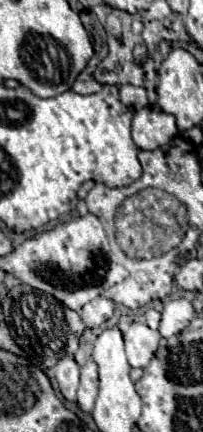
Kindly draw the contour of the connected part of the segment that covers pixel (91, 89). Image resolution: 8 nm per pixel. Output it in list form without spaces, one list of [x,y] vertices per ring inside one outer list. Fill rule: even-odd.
[[[81,71],[79,73],[79,79],[73,83],[71,87],[75,93],[81,93],[81,95],[91,95],[91,93],[97,93],[101,89],[101,83],[97,83],[89,71]]]

